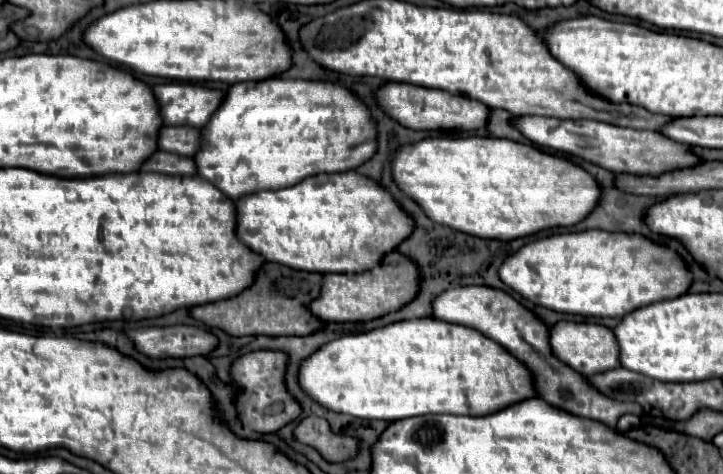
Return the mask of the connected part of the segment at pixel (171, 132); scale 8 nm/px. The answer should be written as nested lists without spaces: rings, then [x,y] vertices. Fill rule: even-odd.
[[[165,126],[165,128],[161,128],[159,150],[193,158],[195,150],[199,150],[199,128],[193,128],[193,126]]]

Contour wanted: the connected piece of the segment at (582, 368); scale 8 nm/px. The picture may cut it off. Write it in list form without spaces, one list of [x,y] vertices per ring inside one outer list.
[[[557,322],[551,328],[551,348],[555,356],[559,356],[565,364],[585,376],[619,368],[619,350],[615,350],[615,334],[611,334],[611,328],[605,328],[601,324]]]

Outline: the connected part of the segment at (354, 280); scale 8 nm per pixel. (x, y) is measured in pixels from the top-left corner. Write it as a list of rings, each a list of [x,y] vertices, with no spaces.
[[[391,252],[381,266],[357,274],[325,274],[321,296],[311,302],[311,312],[325,322],[367,322],[399,310],[419,294],[419,266],[401,252]]]

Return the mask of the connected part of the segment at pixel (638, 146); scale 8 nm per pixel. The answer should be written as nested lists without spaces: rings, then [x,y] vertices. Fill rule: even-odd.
[[[521,116],[515,120],[515,126],[533,144],[585,158],[617,174],[663,174],[663,170],[675,170],[675,166],[695,166],[695,162],[701,162],[701,158],[693,154],[691,146],[671,142],[671,138],[663,138],[659,132],[651,130],[619,128],[595,120],[559,120],[547,116]]]

